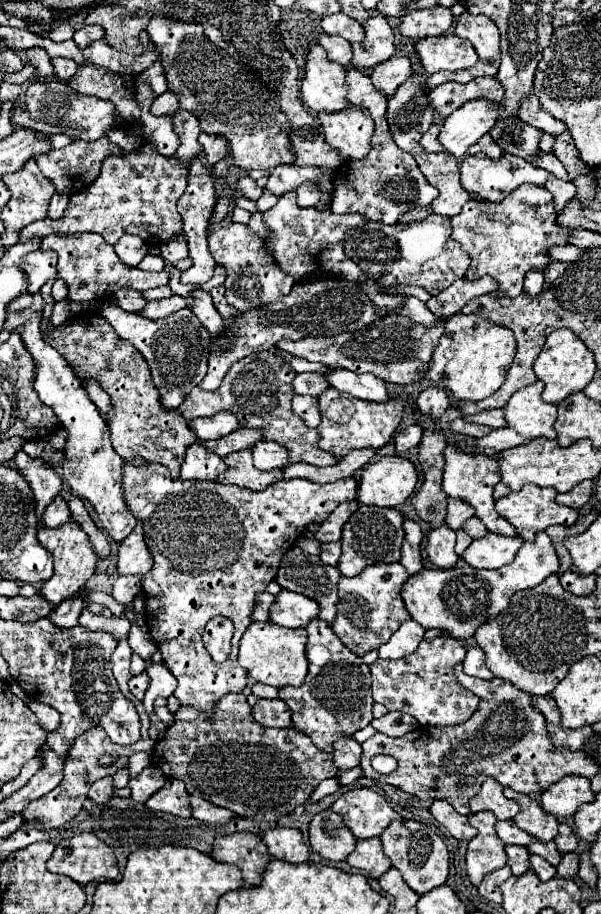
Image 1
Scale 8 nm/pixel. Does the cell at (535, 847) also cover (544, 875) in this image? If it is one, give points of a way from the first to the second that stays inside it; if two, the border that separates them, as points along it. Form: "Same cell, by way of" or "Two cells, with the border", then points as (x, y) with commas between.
Two cells, with the border (530, 854), (540, 855), (541, 857), (543, 857), (543, 859), (546, 859), (551, 865), (553, 865), (553, 867), (557, 868)

